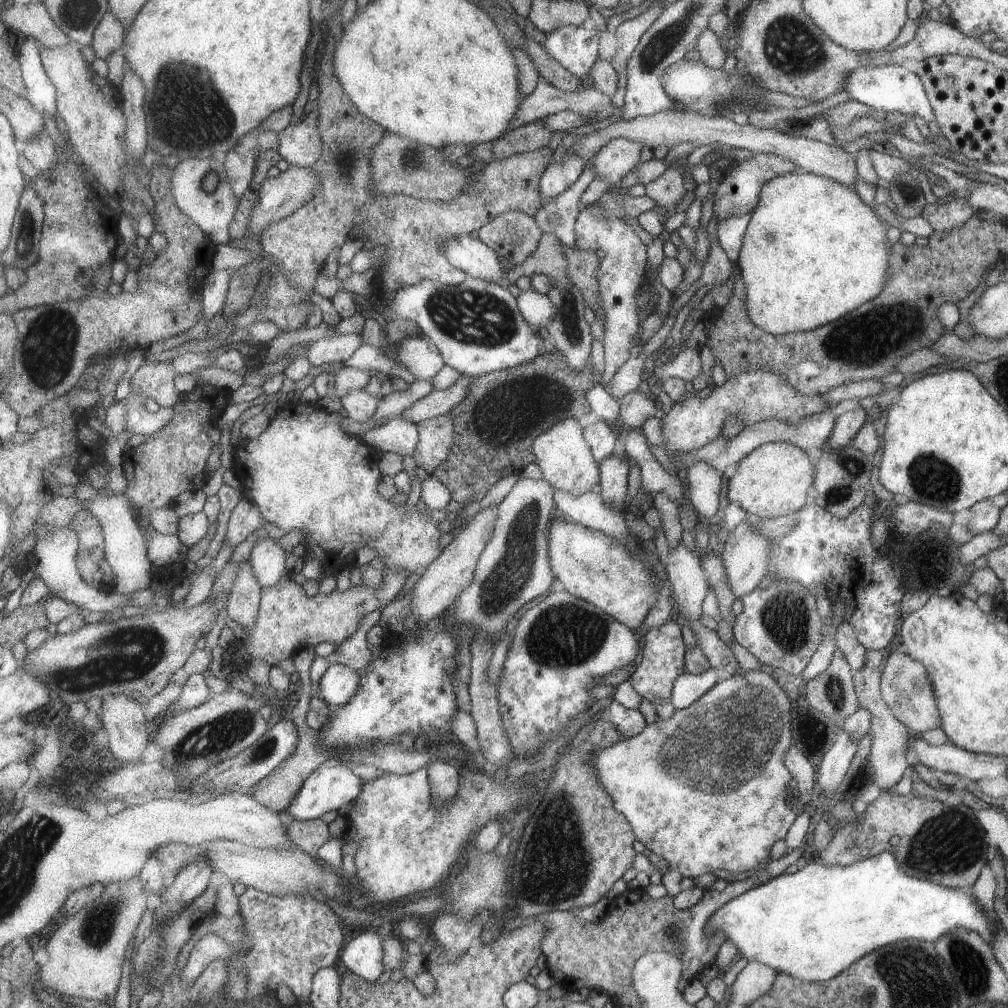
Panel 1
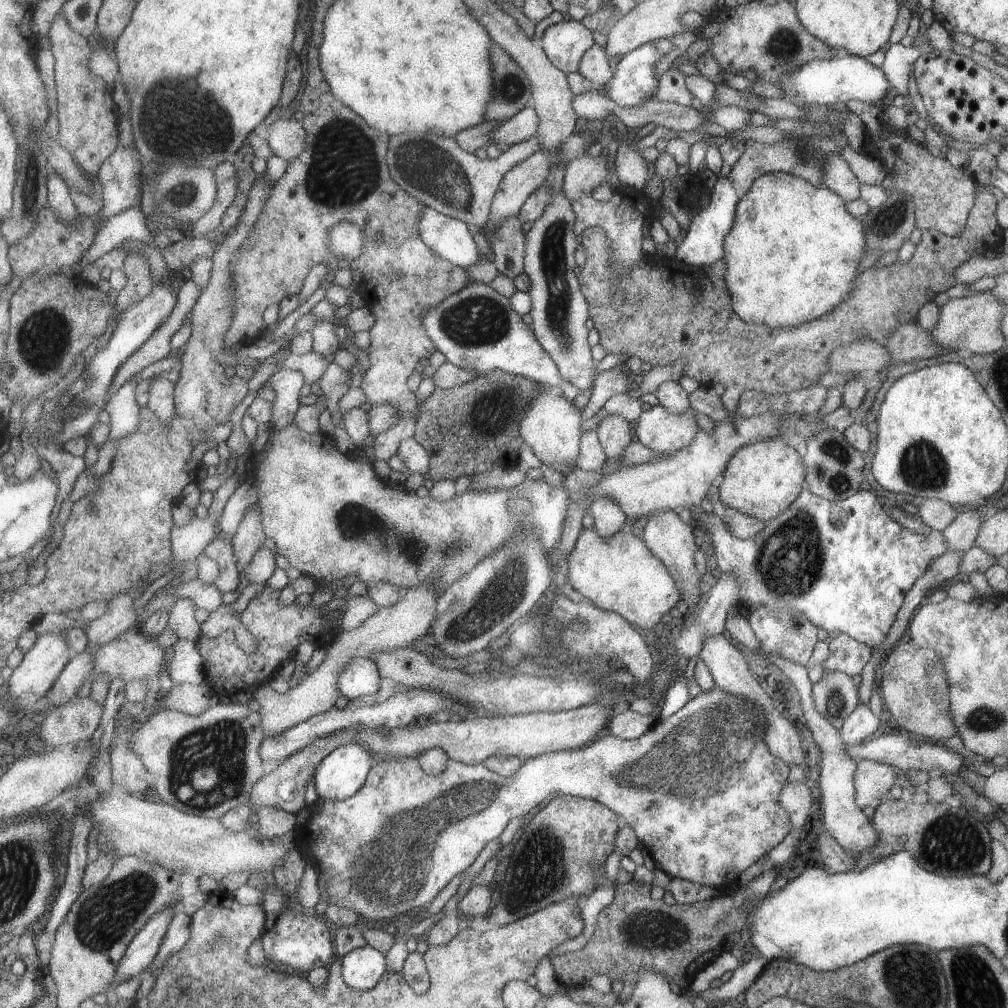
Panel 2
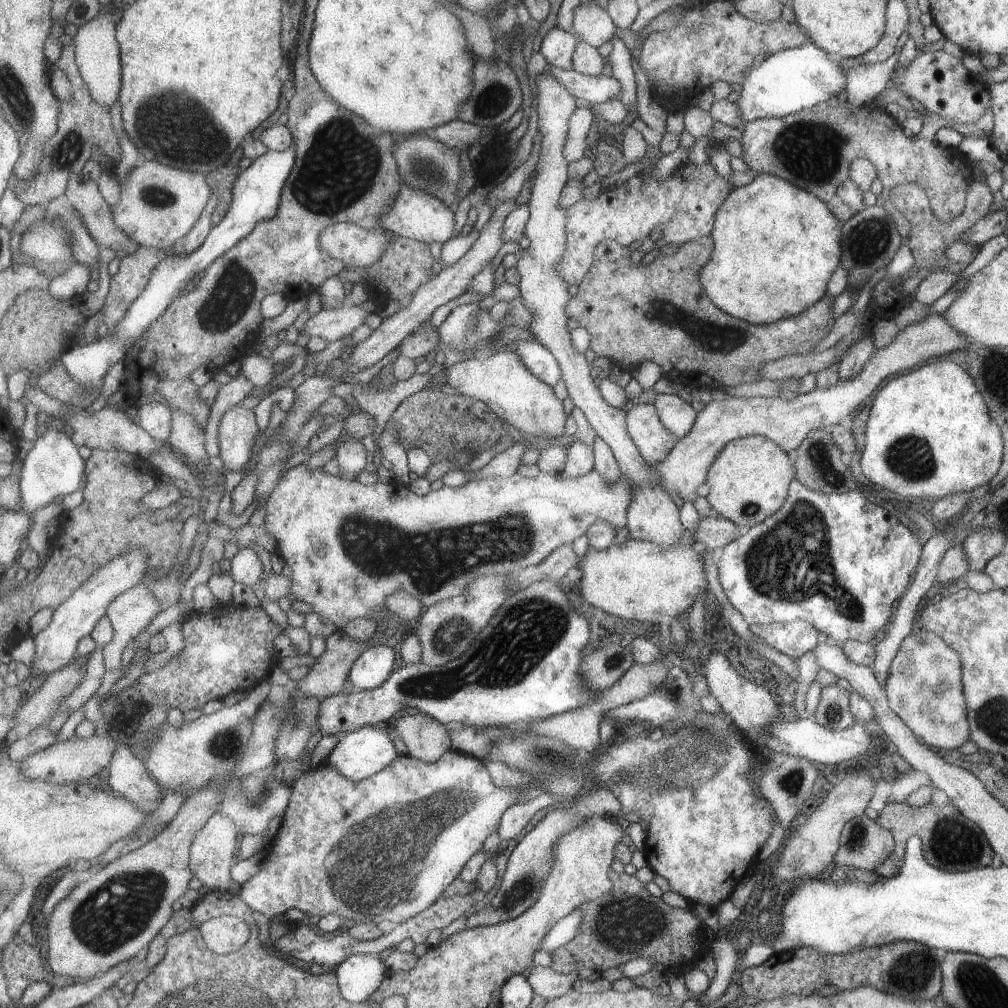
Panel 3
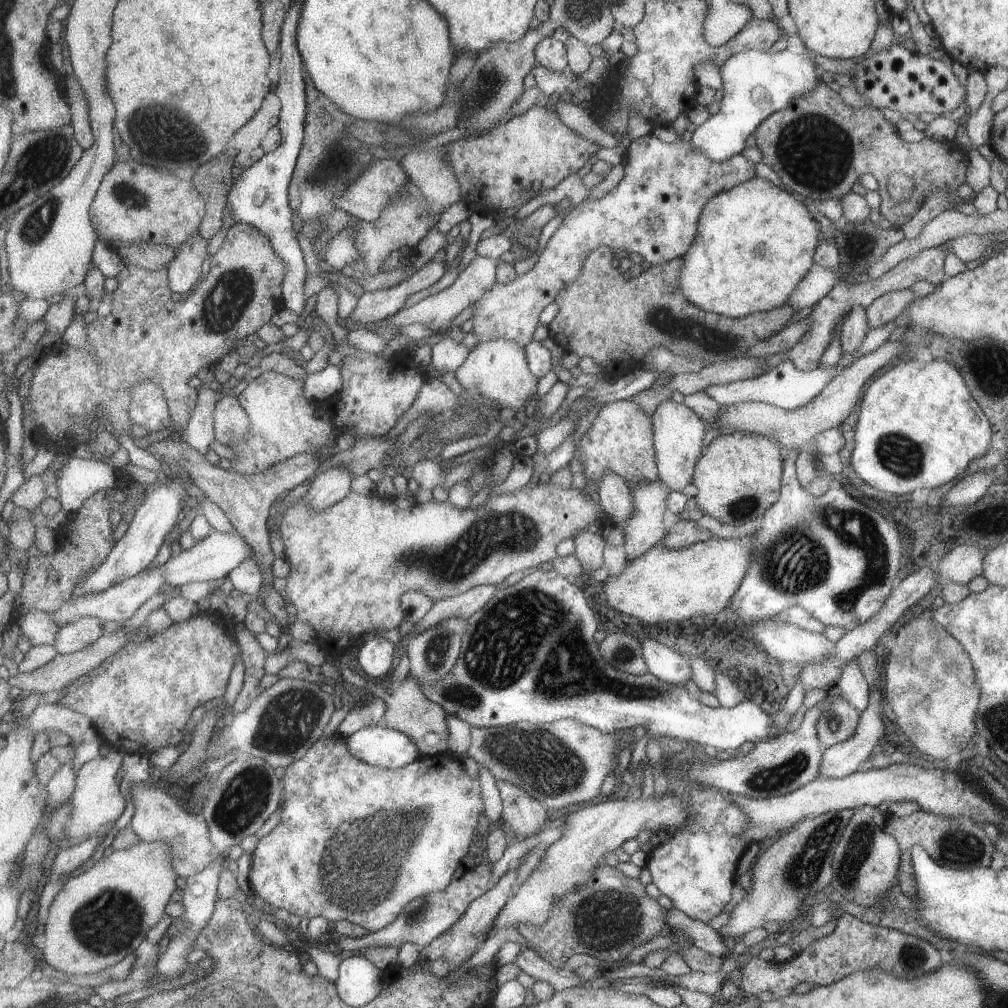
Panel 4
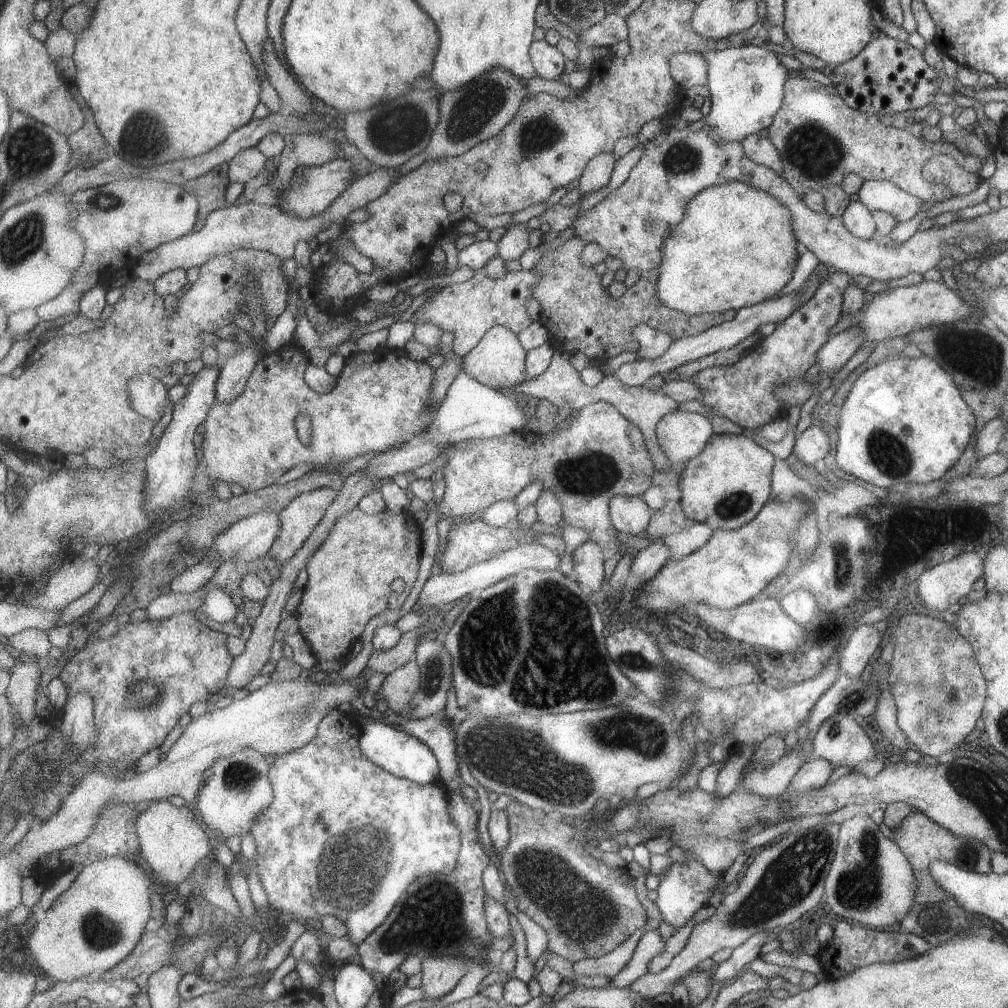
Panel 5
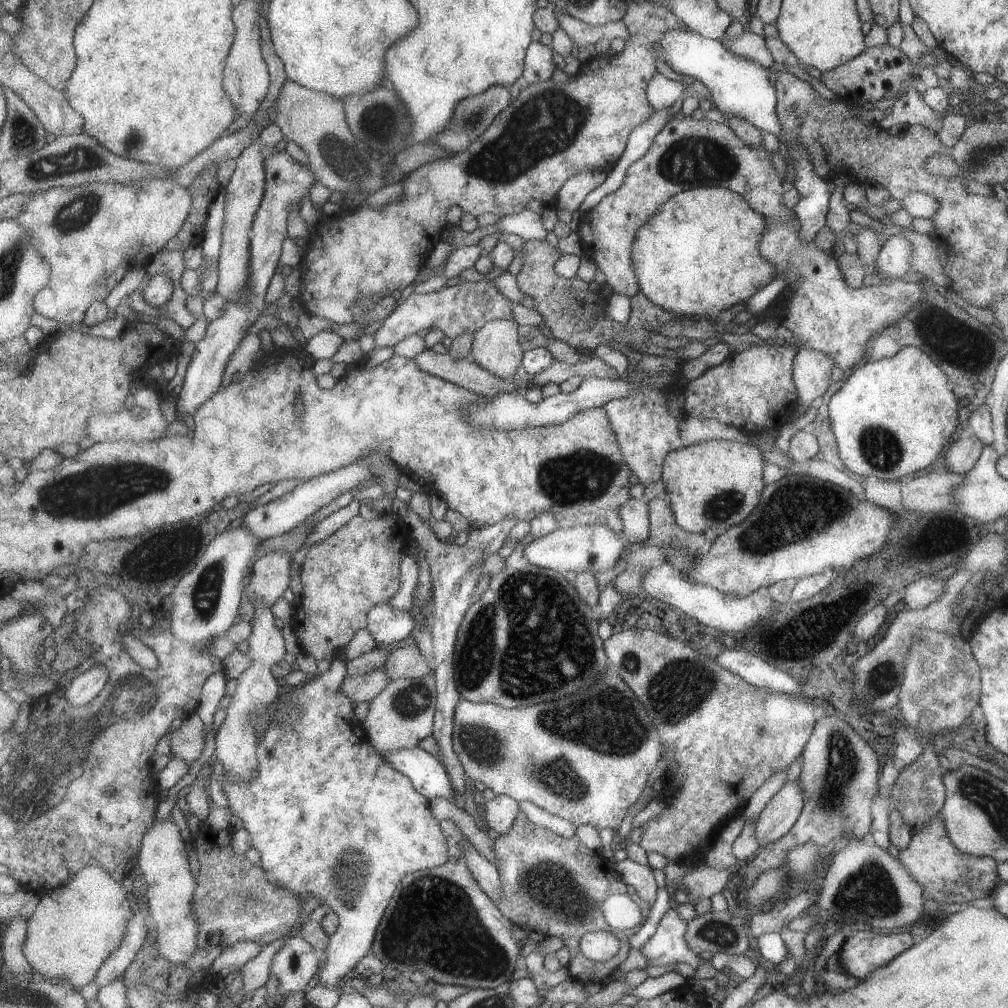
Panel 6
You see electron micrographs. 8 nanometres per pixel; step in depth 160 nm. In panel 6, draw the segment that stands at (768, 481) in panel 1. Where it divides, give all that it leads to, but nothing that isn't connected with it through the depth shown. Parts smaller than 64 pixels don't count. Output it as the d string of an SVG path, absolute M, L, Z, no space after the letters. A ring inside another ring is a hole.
M705 440L671 451L663 460L662 484L669 494L669 506L675 523L688 533L701 533L705 530L716 530L718 533L728 530L744 519L758 507L759 492L763 488L761 466L763 456L754 446L727 440Z

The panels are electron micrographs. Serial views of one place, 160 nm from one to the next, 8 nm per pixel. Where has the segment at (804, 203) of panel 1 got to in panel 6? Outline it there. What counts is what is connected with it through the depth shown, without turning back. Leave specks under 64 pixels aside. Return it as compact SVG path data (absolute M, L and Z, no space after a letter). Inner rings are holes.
M696 187L679 192L678 195L671 196L671 199L667 200L655 212L654 217L647 220L647 223L643 224L635 232L634 243L631 244L630 257L633 258L634 278L637 281L638 292L649 298L651 304L655 304L657 308L673 313L675 316L690 316L691 318L700 316L717 318L722 316L734 304L744 303L744 300L748 303L747 299L751 298L752 294L755 294L755 292L758 292L773 280L774 266L769 261L763 260L758 252L758 243L762 239L764 231L766 231L766 219L761 214L754 212L738 193L729 192L729 190L722 187Z

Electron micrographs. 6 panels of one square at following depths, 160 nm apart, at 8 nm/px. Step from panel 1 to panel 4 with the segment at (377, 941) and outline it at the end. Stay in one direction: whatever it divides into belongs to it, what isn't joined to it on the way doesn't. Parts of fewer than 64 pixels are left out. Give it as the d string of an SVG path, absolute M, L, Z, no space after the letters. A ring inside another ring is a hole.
M362 954L345 955L336 980L339 996L352 1007L369 1004L384 987L385 970L379 970Z

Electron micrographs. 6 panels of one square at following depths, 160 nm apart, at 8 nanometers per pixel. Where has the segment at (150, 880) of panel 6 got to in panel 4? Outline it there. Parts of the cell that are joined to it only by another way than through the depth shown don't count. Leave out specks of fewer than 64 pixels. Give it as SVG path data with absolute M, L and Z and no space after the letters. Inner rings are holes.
M140 782L132 784L131 788L135 813L130 826L140 840L167 842L172 849L175 870L181 878L200 873L220 856L220 850L213 844L209 825L202 817L189 813L184 802L177 800L165 787Z

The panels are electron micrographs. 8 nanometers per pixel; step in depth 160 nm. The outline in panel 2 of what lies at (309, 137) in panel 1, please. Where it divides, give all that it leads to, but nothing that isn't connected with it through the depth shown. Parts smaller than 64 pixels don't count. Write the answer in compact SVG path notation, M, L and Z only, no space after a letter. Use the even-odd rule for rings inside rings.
M279 119L267 136L274 154L291 162L305 149L308 139L303 121L297 119Z

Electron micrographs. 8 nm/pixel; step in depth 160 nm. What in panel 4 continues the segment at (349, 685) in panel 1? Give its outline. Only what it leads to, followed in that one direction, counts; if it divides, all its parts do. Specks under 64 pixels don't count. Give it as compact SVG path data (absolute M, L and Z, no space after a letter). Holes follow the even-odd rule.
M373 637L365 642L359 649L356 660L359 662L364 677L373 681L379 680L379 676L385 676L391 667L394 667L395 660L395 643L384 640L383 638Z

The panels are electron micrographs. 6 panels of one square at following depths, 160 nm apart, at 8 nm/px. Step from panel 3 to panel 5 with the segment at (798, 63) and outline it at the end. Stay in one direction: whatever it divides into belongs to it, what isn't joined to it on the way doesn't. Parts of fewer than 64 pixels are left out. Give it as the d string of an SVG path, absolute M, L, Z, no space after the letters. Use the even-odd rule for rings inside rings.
M743 45L699 53L706 62L710 111L703 126L723 143L741 142L756 129L769 127L782 104L788 69L765 46Z

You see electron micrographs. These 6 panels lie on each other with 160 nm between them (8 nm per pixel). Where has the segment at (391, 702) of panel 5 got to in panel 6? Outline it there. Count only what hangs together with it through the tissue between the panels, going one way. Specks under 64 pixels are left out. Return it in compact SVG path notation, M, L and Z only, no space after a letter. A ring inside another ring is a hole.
M415 644L391 650L384 670L394 681L401 677L424 677L433 674L434 663L427 660Z

